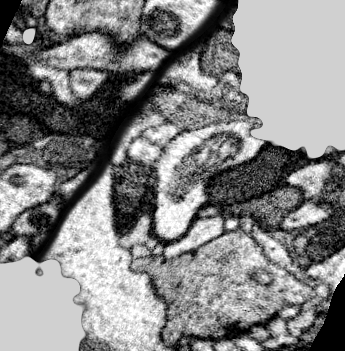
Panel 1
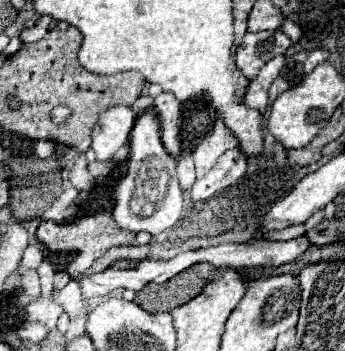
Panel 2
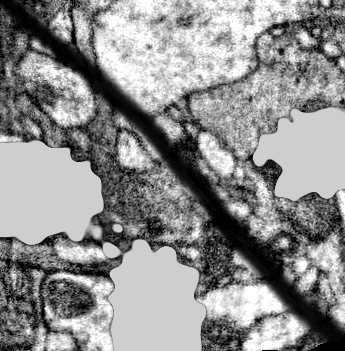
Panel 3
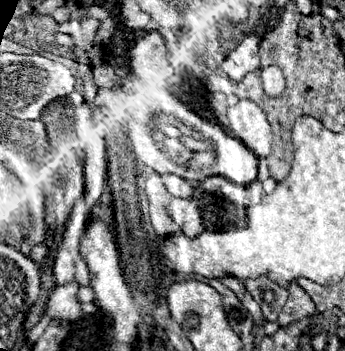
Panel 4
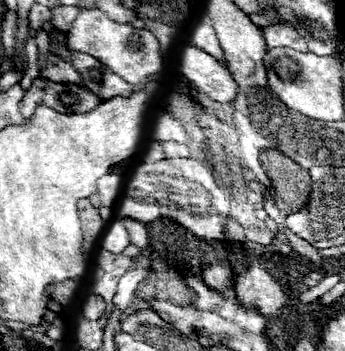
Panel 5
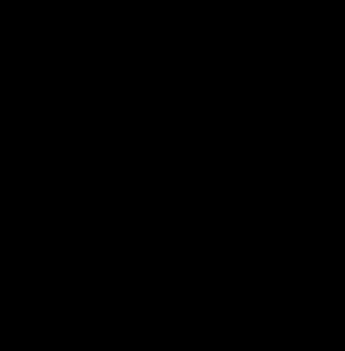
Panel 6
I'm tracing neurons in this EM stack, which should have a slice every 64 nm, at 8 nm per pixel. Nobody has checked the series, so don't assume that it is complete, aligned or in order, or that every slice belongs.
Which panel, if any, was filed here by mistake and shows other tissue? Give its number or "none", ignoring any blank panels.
none

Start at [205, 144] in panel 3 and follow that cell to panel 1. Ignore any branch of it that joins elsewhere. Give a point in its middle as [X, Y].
[202, 231]

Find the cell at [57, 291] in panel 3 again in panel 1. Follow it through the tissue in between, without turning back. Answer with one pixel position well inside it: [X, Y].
[186, 16]

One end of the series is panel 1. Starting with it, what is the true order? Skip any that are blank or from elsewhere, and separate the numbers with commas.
1, 5, 4, 2, 3

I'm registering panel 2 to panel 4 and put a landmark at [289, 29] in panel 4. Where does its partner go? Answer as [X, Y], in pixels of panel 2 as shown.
[12, 113]

